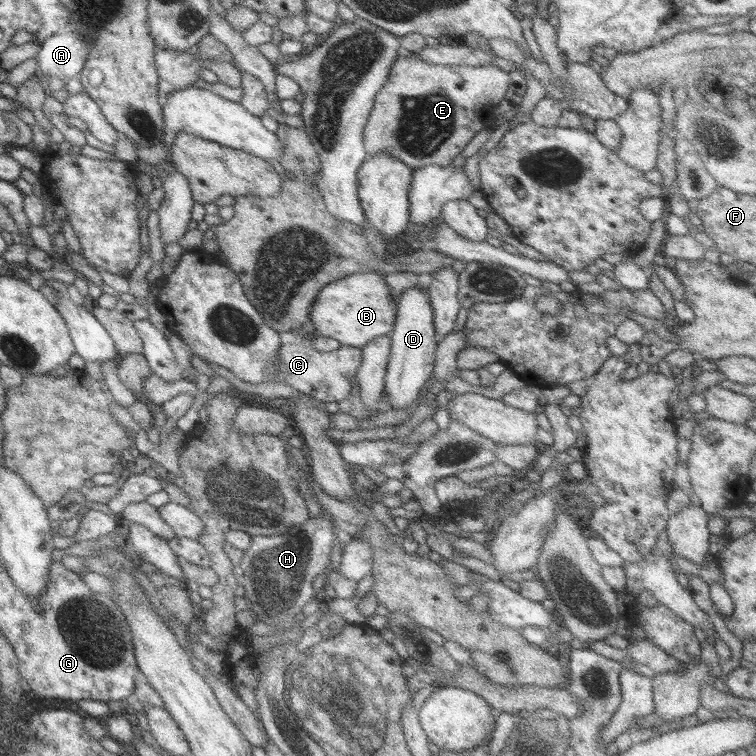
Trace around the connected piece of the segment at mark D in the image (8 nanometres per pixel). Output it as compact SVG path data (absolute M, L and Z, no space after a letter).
M415 286L405 289L395 305L396 315L388 335L390 347L382 392L387 395L391 409L405 410L415 405L419 391L430 380L437 338L434 336L433 313L426 289Z

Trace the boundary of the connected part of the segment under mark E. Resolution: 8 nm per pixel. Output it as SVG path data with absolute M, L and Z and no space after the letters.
M414 54L401 55L390 64L389 72L385 82L381 85L381 88L375 93L373 99L373 105L367 118L367 123L364 125L362 134L364 140L364 150L366 151L366 157L373 157L379 155L379 152L385 153L385 155L391 155L393 159L398 159L399 162L407 166L411 171L428 166L436 165L441 167L447 167L451 163L451 159L457 157L462 152L462 149L469 143L469 141L475 136L479 130L484 130L495 124L495 109L501 102L507 87L509 86L508 67L483 65L483 66L439 66L434 63L423 62L421 58L416 58Z

